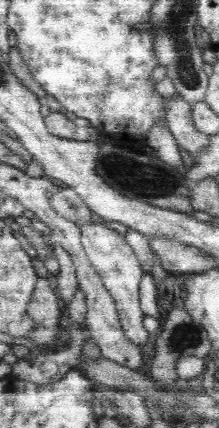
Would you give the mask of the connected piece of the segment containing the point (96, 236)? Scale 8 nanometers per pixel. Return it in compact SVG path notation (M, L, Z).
M80 224L81 244L83 245L88 260L93 268L103 279L105 288L114 298L117 313L120 317L120 325L126 334L126 337L134 342L140 349L148 341L149 332L144 328L144 313L140 310L140 299L138 298L138 289L140 280L145 273L140 267L140 257L138 249L131 248L125 240L124 234L114 231L105 224Z

